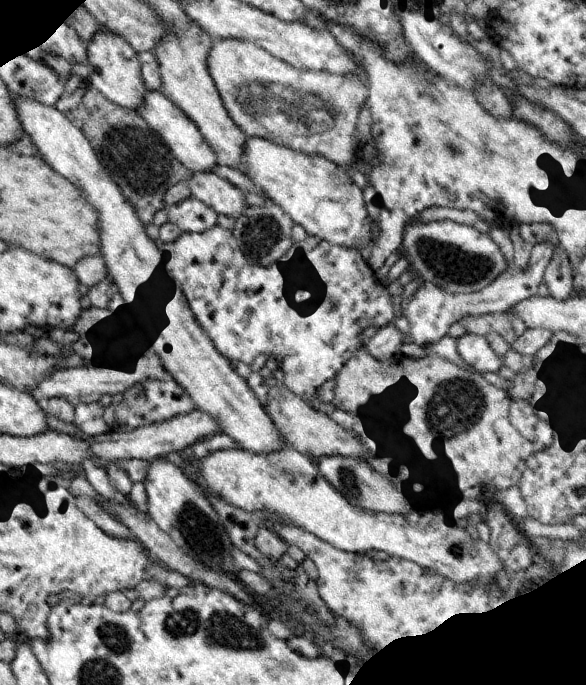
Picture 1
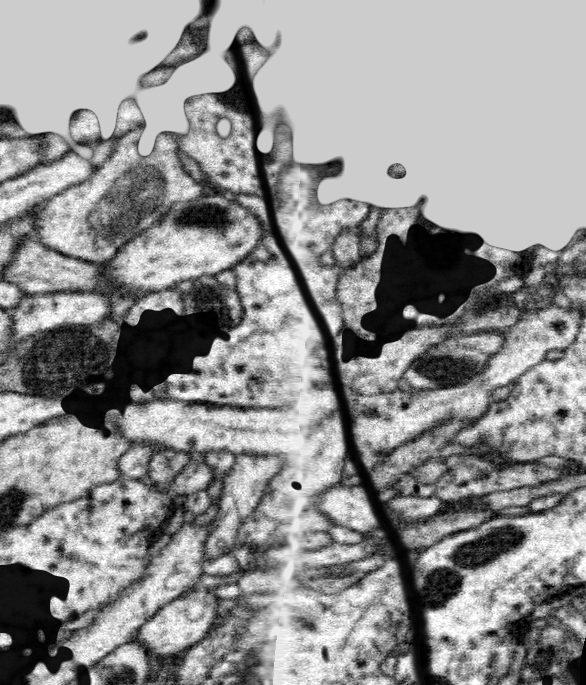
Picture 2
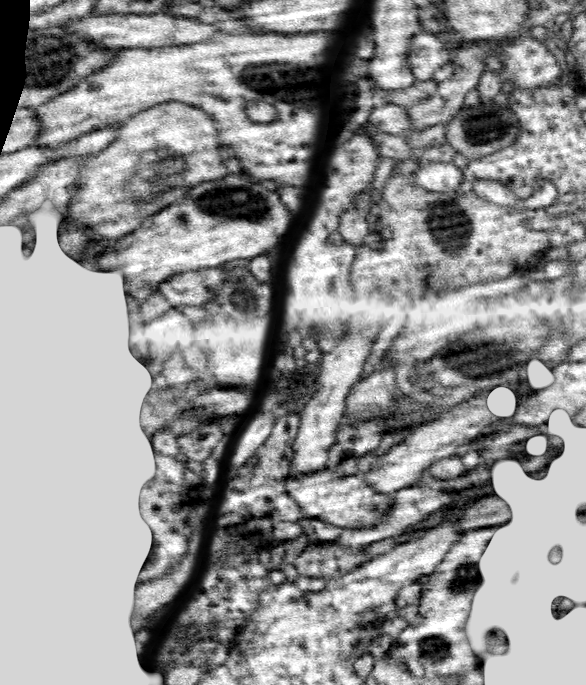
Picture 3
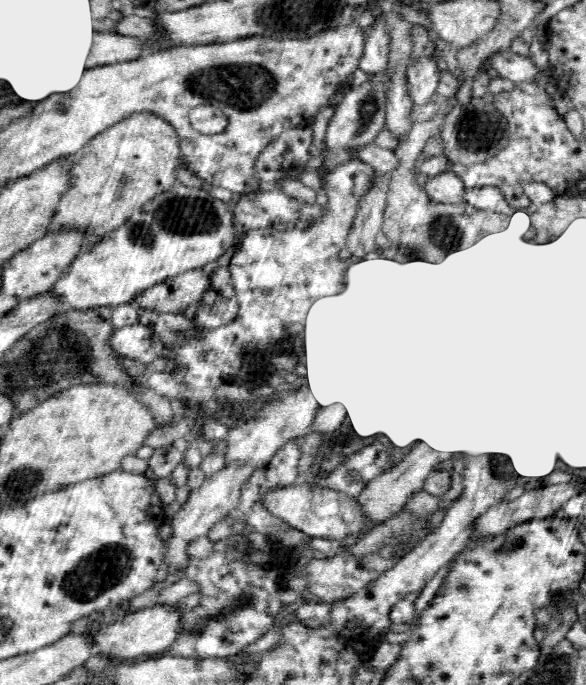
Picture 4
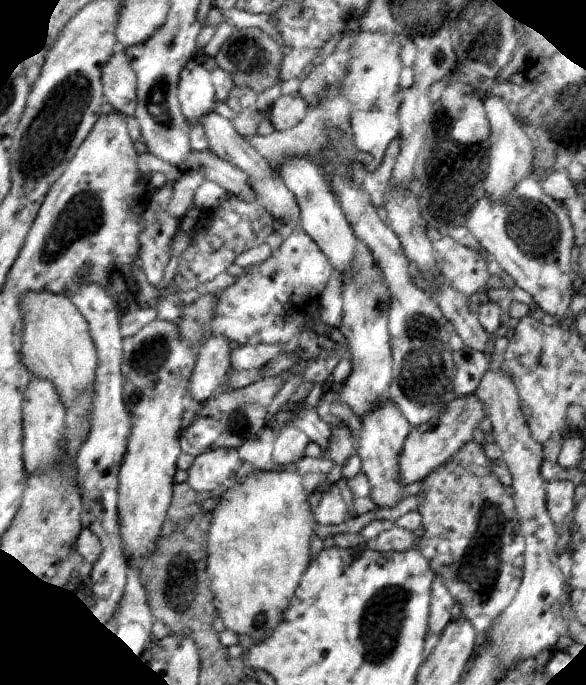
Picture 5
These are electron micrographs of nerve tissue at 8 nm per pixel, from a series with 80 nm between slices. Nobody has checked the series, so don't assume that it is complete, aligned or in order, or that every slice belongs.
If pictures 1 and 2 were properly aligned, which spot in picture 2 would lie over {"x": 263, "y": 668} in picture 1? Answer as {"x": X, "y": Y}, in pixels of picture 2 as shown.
{"x": 529, "y": 551}

